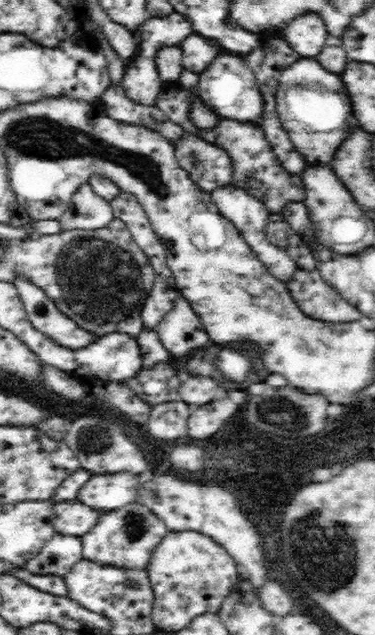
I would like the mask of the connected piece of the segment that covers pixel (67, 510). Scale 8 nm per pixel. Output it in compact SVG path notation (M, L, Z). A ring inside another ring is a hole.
M79 499L53 504L55 512L53 527L58 534L84 536L100 518L100 512L86 506Z

